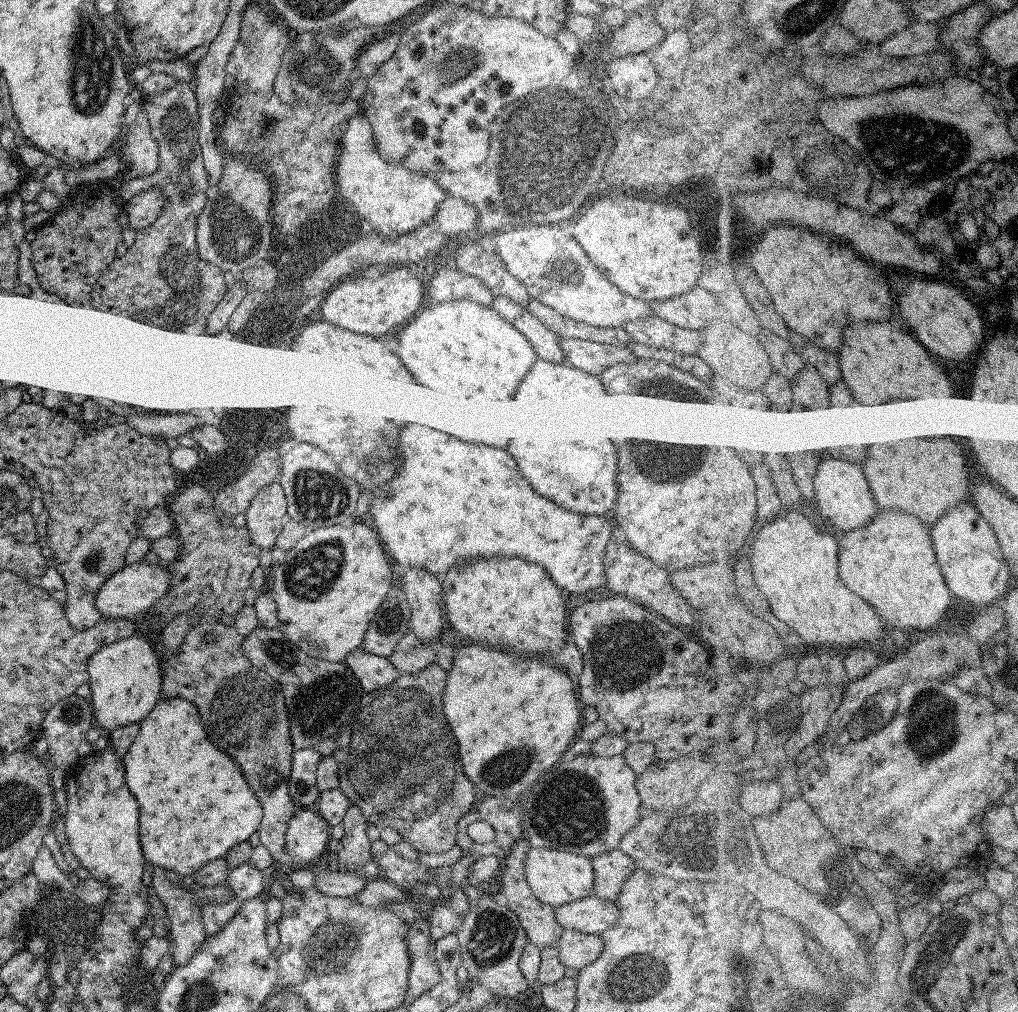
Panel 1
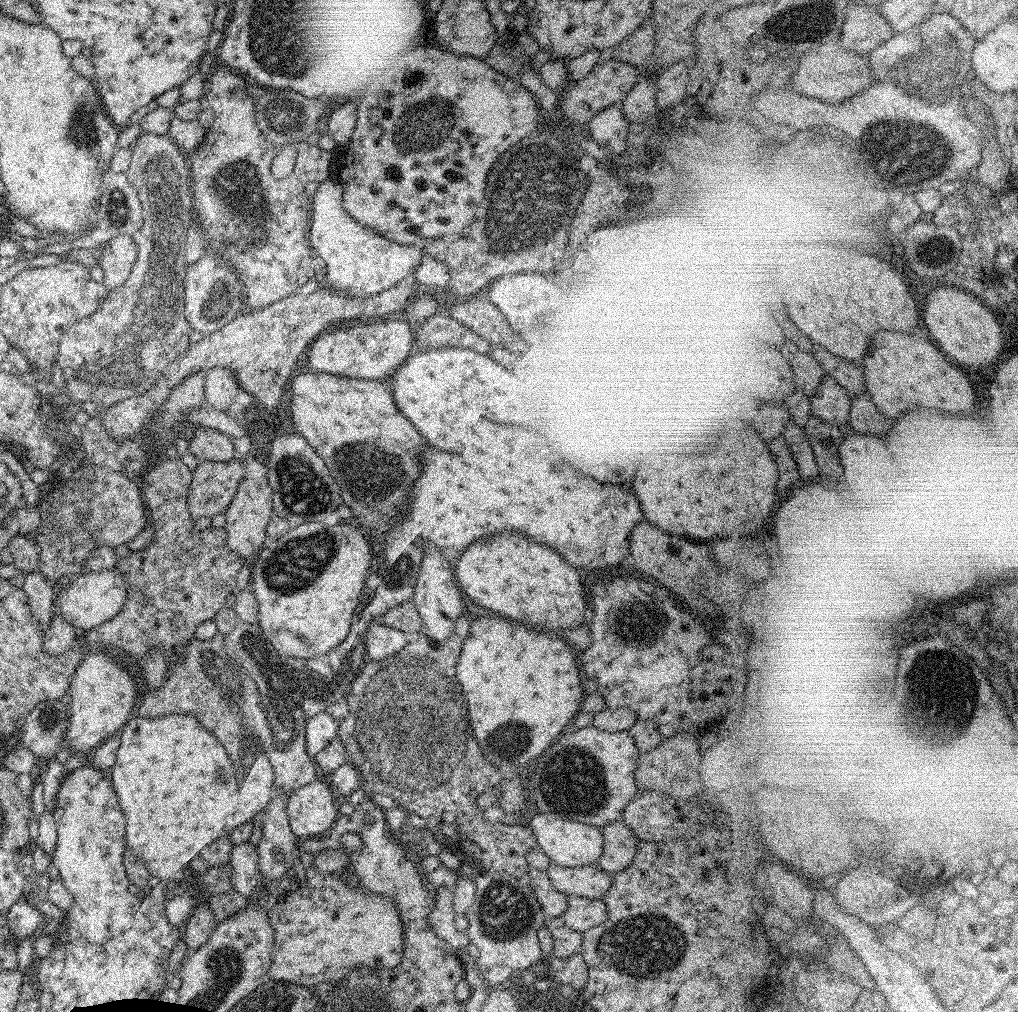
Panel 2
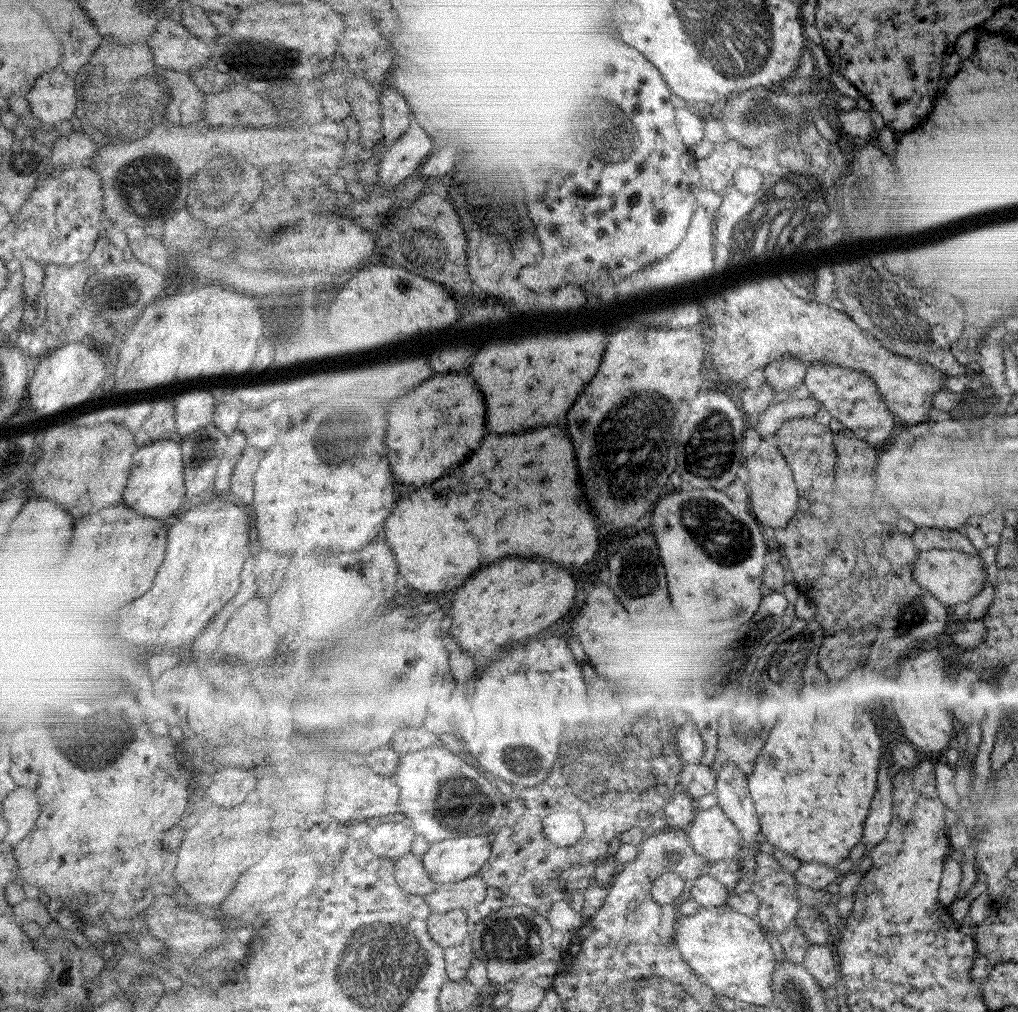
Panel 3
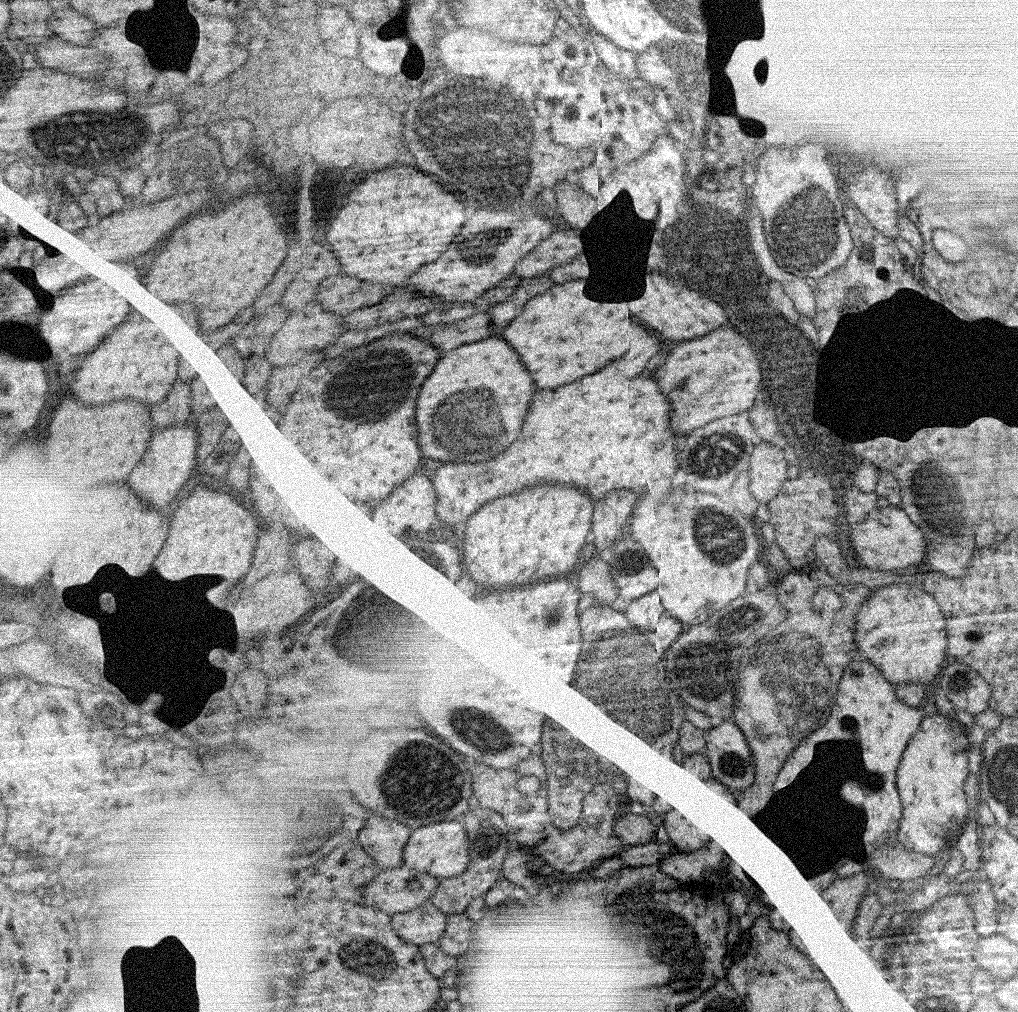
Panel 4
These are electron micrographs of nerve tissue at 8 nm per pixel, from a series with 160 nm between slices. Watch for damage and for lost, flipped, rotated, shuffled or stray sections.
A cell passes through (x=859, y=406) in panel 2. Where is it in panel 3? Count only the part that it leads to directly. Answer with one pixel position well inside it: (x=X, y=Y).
(x=159, y=423)

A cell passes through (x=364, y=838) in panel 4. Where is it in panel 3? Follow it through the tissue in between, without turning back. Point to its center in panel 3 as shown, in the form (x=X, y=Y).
(x=410, y=875)

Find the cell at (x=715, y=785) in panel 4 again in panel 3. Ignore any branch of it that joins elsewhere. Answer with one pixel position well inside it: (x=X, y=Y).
(x=713, y=835)

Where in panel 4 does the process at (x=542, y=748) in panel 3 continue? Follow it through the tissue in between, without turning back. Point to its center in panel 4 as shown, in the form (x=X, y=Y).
(x=484, y=687)

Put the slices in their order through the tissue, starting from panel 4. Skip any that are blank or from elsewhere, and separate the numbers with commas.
4, 1, 2, 3

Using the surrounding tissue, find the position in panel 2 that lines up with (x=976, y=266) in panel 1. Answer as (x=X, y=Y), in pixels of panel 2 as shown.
(x=988, y=264)

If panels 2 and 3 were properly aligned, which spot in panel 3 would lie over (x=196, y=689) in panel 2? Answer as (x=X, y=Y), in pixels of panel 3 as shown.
(x=815, y=664)

